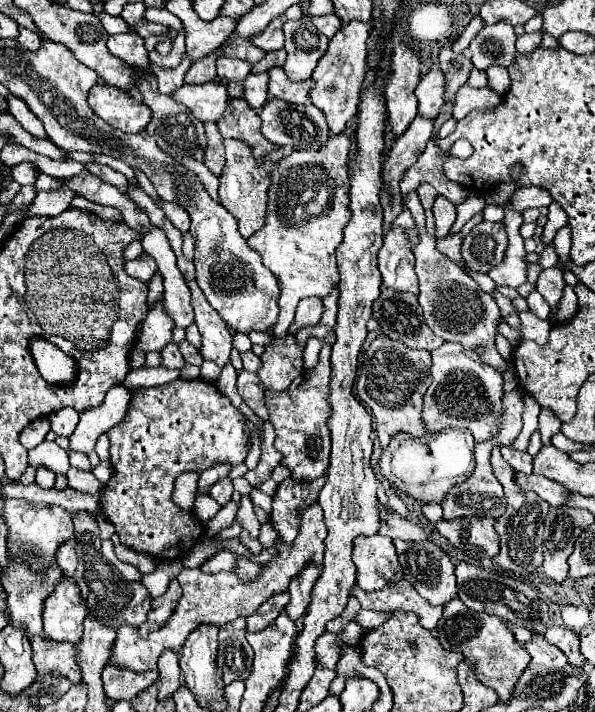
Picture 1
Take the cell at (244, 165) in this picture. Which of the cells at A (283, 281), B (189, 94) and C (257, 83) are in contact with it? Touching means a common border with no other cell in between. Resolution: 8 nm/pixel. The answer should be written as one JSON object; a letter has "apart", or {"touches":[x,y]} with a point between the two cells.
{"A":{"touches":[267,198]},"B":"apart","C":"apart"}

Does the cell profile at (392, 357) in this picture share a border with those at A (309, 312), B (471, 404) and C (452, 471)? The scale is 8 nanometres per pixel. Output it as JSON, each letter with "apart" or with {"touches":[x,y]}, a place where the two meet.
{"A":"apart","B":{"touches":[425,392]},"C":{"touches":[404,432]}}

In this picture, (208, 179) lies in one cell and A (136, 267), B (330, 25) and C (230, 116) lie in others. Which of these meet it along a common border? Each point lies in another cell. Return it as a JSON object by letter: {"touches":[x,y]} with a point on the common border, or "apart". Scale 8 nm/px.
{"A":"apart","B":"apart","C":"apart"}

